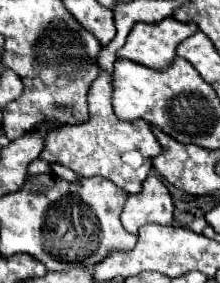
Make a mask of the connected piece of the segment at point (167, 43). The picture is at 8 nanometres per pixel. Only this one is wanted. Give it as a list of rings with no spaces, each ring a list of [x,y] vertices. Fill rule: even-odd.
[[[165,18],[155,24],[137,22],[117,54],[119,58],[161,70],[175,58],[175,48],[197,30],[195,22],[177,22],[175,18]]]

